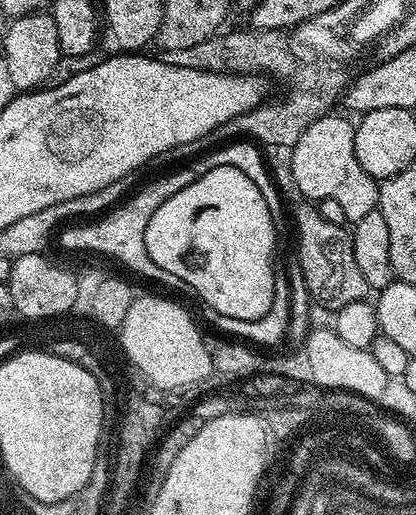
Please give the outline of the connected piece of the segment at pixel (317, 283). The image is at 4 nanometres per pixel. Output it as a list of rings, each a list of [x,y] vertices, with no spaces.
[[[307,201],[300,204],[295,211],[295,219],[293,215],[295,235],[299,238],[297,269],[306,283],[310,298],[318,306],[321,304],[329,311],[339,310],[347,304],[366,298],[371,288],[362,276],[357,261],[354,260],[350,230],[325,221],[325,217],[321,217],[318,206]]]

